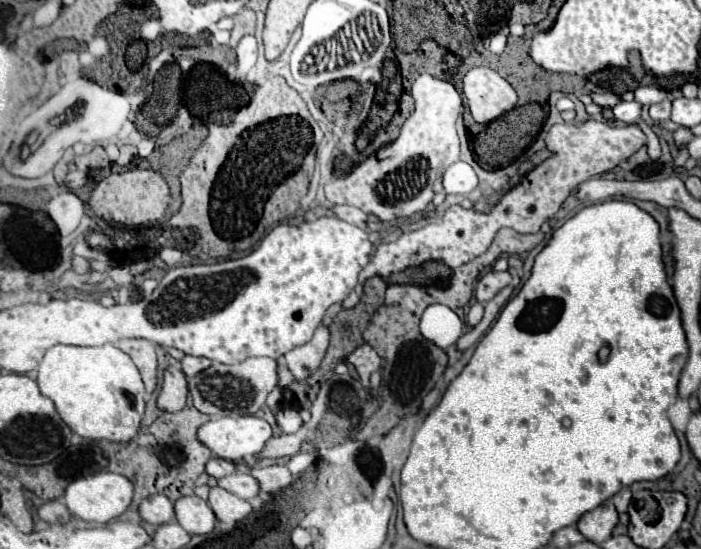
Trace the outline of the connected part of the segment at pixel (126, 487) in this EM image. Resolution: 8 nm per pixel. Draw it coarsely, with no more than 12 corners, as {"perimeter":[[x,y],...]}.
{"perimeter":[[102,472],[70,482],[74,516],[106,524],[132,504],[134,484]]}

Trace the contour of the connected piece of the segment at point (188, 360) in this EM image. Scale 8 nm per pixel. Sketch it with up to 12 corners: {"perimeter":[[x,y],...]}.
{"perimeter":[[184,356],[182,370],[190,378],[206,370],[212,360]]}

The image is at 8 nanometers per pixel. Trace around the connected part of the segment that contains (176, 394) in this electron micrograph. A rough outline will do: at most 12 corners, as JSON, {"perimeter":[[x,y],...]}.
{"perimeter":[[166,368],[158,408],[180,412],[182,370]]}

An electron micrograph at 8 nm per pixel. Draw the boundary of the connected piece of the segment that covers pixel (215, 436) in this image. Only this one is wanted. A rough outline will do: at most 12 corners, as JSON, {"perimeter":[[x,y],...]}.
{"perimeter":[[224,416],[200,426],[216,456],[260,454],[272,428],[258,416]]}

